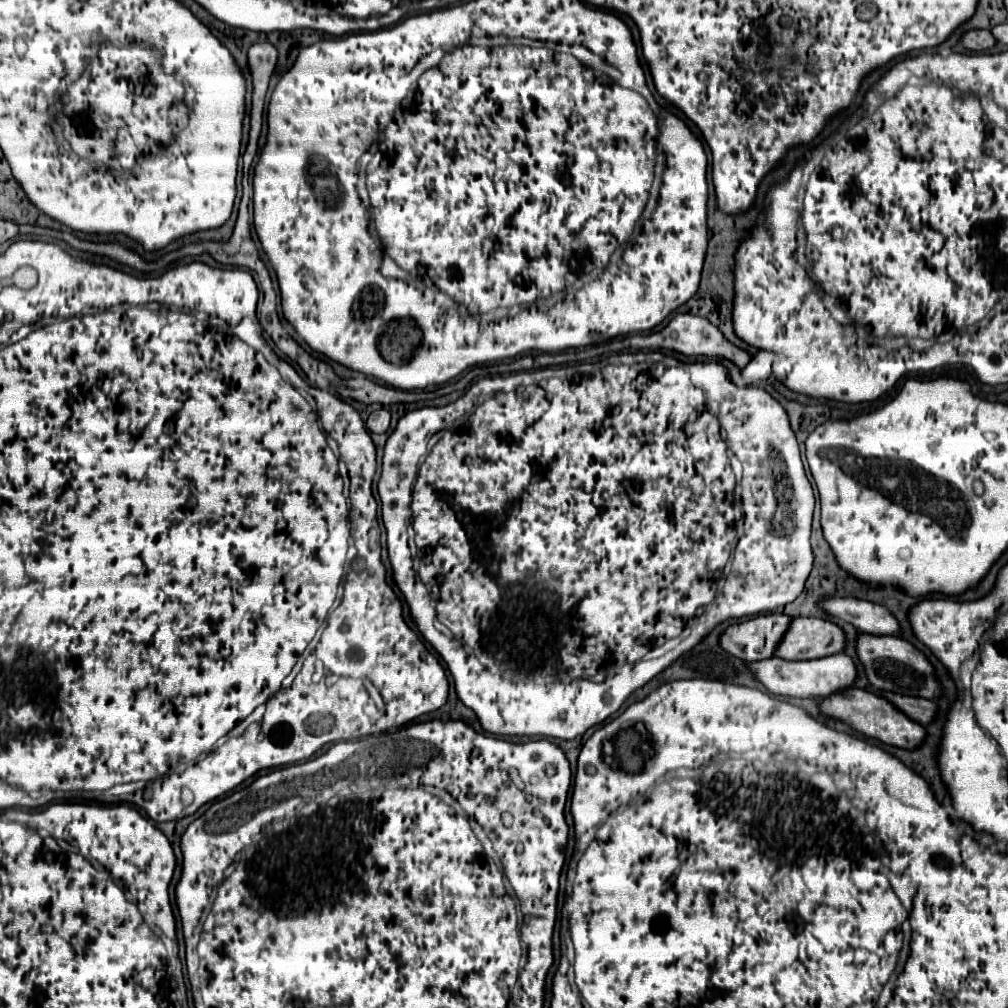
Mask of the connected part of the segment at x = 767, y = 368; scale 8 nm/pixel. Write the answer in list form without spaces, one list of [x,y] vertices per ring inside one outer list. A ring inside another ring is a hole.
[[[759,352],[751,358],[751,362],[741,370],[741,386],[751,386],[759,384],[769,378],[771,374],[771,364],[773,364],[773,354],[771,352]]]

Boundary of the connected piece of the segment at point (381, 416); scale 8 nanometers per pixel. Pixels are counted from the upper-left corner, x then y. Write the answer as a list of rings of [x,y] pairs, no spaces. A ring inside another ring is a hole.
[[[383,408],[371,412],[369,418],[367,418],[367,428],[369,428],[373,434],[383,434],[383,432],[387,432],[387,428],[389,428],[389,412],[383,410]]]

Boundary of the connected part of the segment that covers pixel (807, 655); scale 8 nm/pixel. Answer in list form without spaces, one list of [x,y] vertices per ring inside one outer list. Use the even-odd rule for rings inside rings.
[[[793,618],[775,656],[783,660],[813,660],[841,652],[845,636],[839,626],[823,618]]]

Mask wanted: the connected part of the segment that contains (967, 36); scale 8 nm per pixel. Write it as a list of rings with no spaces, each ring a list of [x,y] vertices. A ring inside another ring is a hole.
[[[969,30],[961,36],[961,44],[967,48],[967,50],[975,50],[975,52],[983,52],[983,50],[989,50],[993,48],[995,40],[991,36],[989,30]]]

